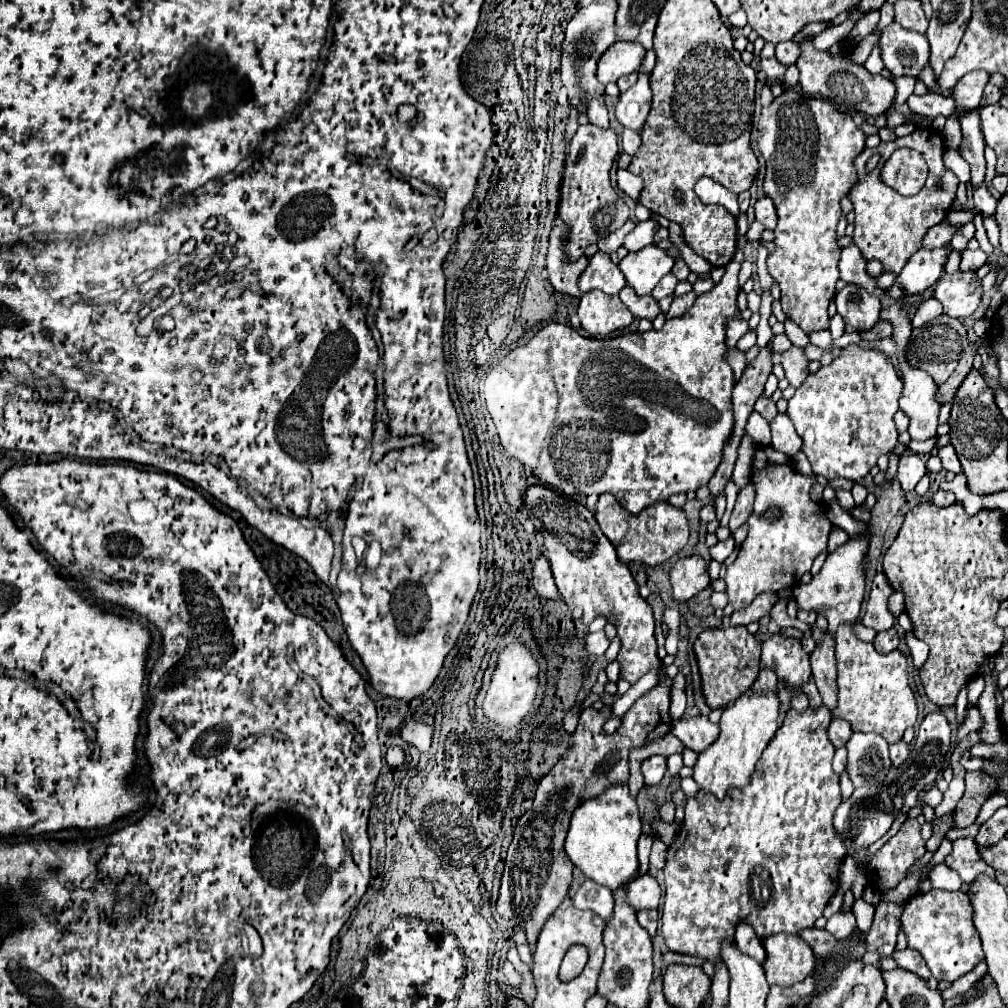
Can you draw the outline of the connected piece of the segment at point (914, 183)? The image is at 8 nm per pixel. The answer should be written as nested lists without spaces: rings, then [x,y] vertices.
[[[899,148],[881,168],[881,182],[903,196],[913,196],[923,188],[927,164],[923,156],[911,148]]]

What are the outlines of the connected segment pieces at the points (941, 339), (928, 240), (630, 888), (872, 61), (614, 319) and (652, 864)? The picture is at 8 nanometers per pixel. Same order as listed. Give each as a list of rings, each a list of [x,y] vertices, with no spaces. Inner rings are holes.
[[[941,314],[939,318],[931,320],[929,324],[915,328],[911,332],[911,338],[907,344],[907,362],[913,368],[925,370],[935,380],[935,384],[943,384],[953,374],[953,370],[955,370],[955,366],[957,366],[957,362],[967,346],[969,346],[967,330],[963,328],[963,324],[951,316]]]
[[[943,220],[941,224],[937,224],[935,228],[931,228],[923,240],[923,246],[927,248],[941,248],[945,244],[951,242],[953,234],[959,230],[961,226],[951,226],[947,220]]]
[[[647,872],[635,880],[631,880],[627,884],[627,900],[633,908],[641,910],[641,908],[657,908],[659,906],[659,898],[661,898],[661,888],[657,884],[657,880]]]
[[[877,46],[873,48],[871,56],[867,58],[867,62],[865,62],[865,68],[867,68],[871,74],[881,74],[881,76],[885,76],[885,78],[891,78],[891,74],[889,74],[887,70],[883,70],[881,56],[879,56],[879,48],[877,48]]]
[[[587,292],[579,302],[581,328],[591,336],[607,336],[615,330],[627,328],[635,318],[623,308],[619,296],[607,296],[605,292]]]
[[[654,840],[649,857],[649,868],[652,871],[663,869],[666,863],[668,847],[661,840]]]

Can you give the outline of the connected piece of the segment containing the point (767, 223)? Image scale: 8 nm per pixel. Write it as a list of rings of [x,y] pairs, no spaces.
[[[767,196],[759,198],[755,202],[755,220],[761,222],[765,228],[773,230],[777,224],[777,216],[775,216],[775,206],[771,204],[771,200],[767,200]]]

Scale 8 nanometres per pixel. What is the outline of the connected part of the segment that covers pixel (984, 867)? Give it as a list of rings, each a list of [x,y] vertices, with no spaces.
[[[957,838],[953,840],[953,850],[943,860],[951,870],[955,870],[965,884],[971,884],[975,876],[987,874],[995,878],[995,870],[979,856],[977,844],[973,838]]]

